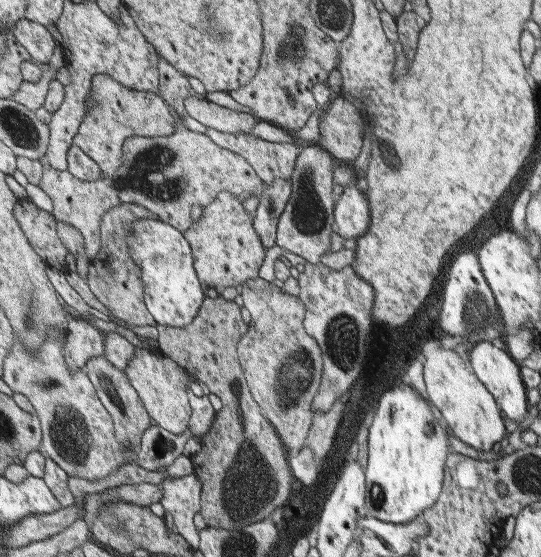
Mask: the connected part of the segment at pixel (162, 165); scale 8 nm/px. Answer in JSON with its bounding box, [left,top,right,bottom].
[40,121,265,259]

